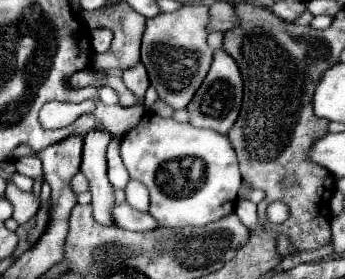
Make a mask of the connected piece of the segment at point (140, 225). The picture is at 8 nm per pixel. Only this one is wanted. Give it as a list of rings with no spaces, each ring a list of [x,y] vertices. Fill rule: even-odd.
[[[127,203],[115,205],[113,219],[115,219],[117,227],[129,229],[129,231],[153,231],[159,227],[157,221],[149,213],[141,213],[141,211],[129,207]]]

